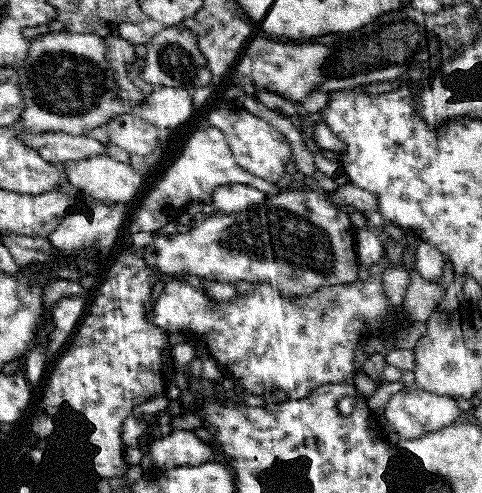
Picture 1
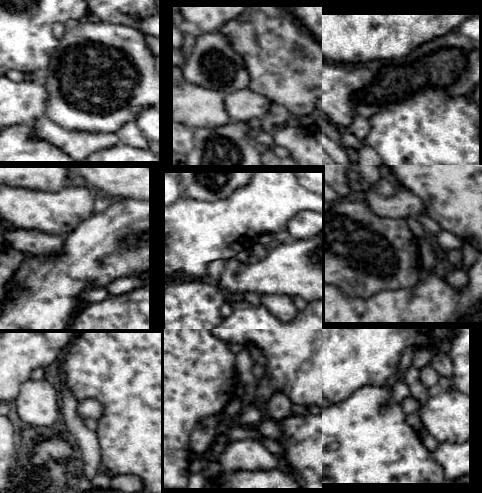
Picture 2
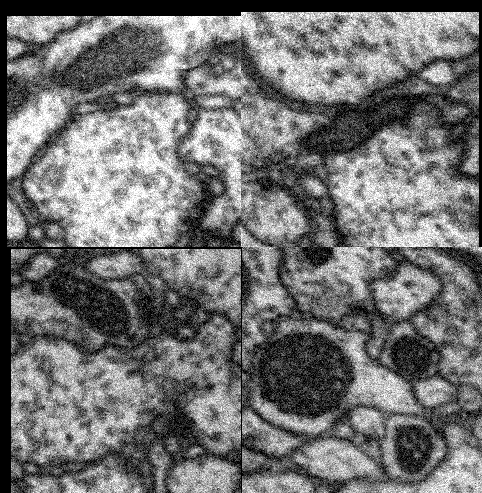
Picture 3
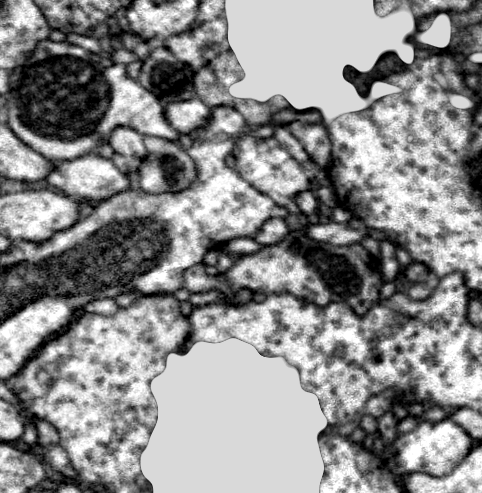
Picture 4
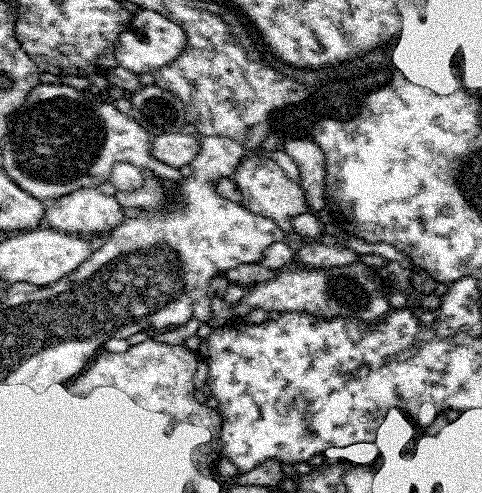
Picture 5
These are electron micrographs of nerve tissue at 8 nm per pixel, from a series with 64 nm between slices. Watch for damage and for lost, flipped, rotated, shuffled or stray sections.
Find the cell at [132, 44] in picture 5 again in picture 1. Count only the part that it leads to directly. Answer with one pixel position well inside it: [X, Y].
[180, 0]

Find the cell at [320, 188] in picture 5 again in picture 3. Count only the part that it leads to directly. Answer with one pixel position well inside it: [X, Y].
[311, 185]

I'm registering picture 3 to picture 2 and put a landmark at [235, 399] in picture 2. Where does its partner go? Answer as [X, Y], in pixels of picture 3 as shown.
[201, 222]

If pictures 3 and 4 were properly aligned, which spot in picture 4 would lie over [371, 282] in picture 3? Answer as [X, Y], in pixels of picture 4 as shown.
[130, 5]

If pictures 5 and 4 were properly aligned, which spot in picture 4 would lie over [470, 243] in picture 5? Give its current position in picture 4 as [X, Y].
[465, 233]

